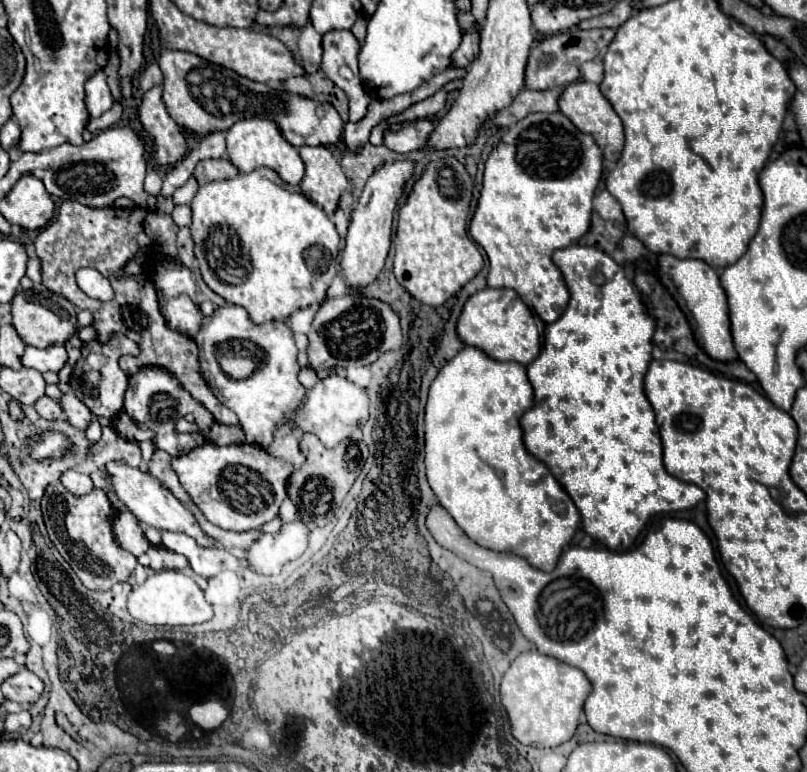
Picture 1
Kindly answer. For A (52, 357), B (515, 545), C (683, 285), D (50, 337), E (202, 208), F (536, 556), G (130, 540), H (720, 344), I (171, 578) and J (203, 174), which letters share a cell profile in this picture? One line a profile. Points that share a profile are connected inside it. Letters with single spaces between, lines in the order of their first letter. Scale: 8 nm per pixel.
A
B F
C H
D
E
G
I
J

